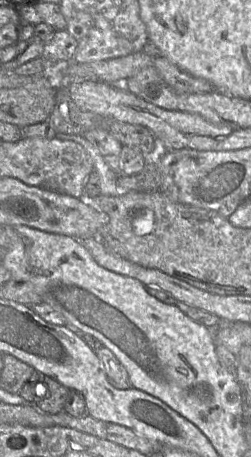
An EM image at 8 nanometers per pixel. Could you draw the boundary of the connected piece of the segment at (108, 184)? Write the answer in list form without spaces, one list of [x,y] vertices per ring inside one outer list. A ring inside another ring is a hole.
[[[57,133],[56,137],[61,140],[71,140],[80,144],[90,155],[94,164],[94,170],[98,173],[100,179],[101,195],[121,196],[129,190],[119,186],[117,183],[118,174],[110,169],[103,159],[100,151],[86,138],[81,135],[72,135],[65,133]]]

